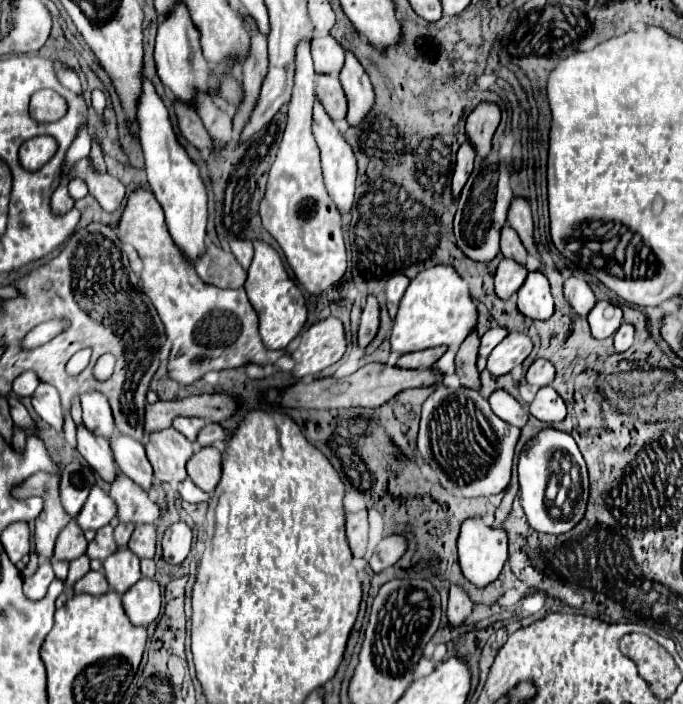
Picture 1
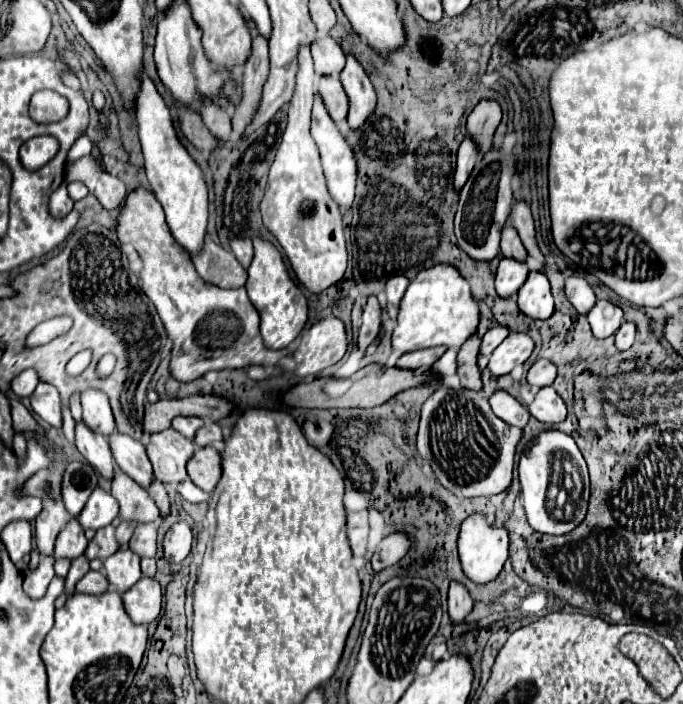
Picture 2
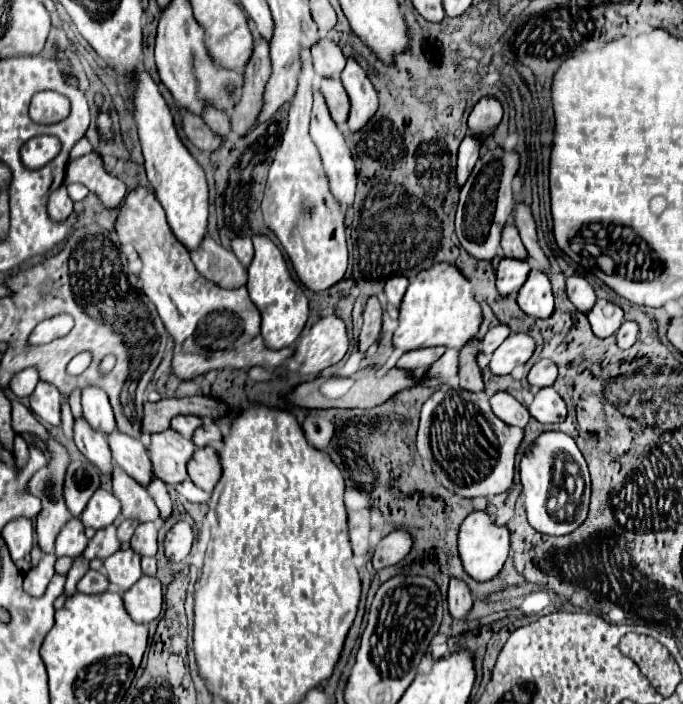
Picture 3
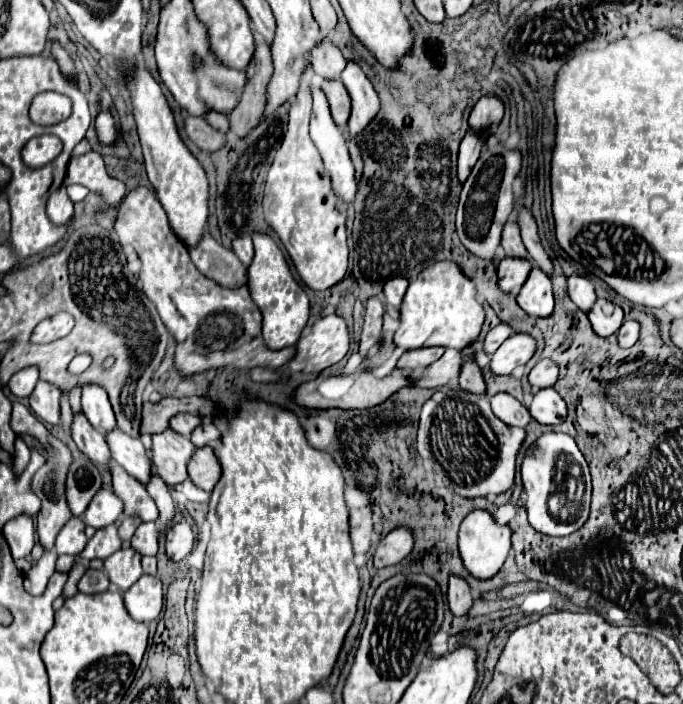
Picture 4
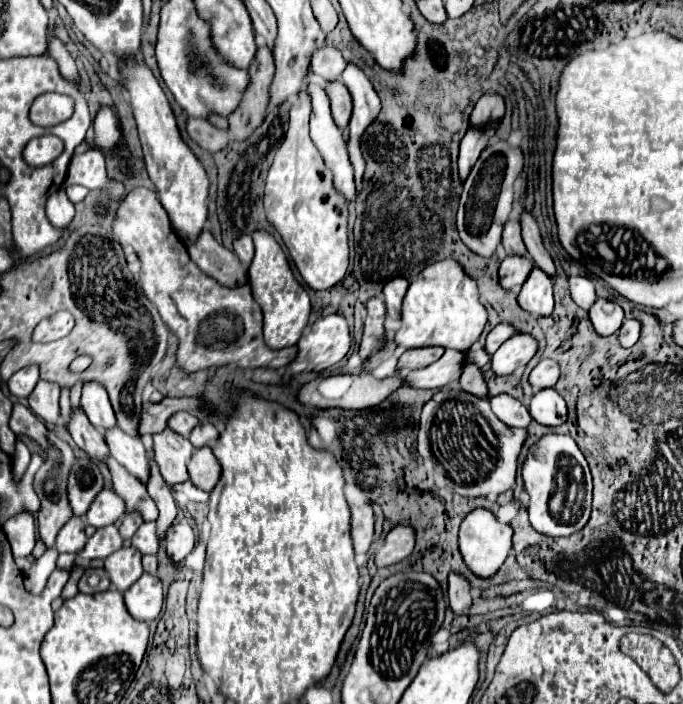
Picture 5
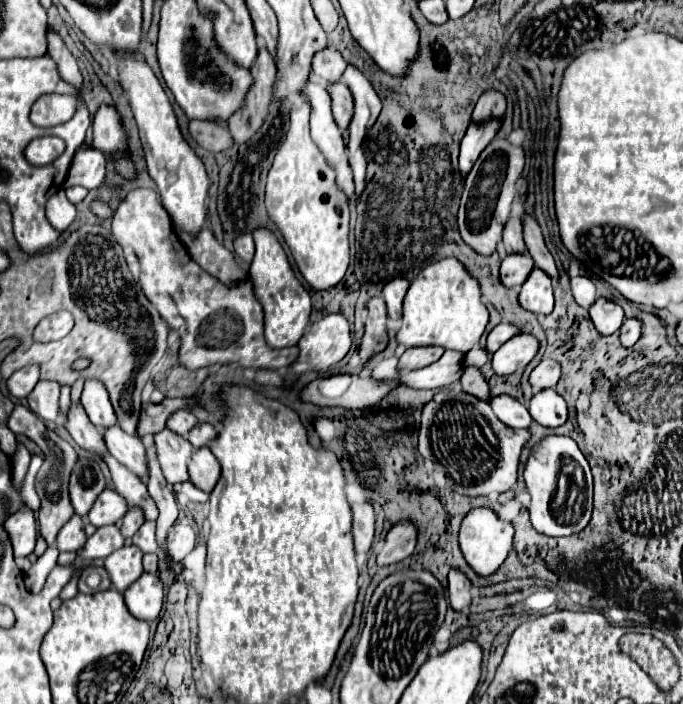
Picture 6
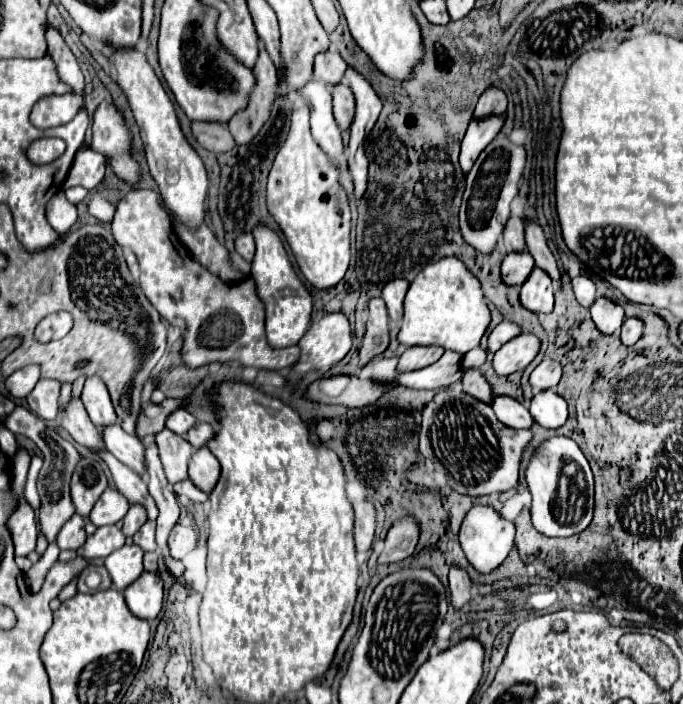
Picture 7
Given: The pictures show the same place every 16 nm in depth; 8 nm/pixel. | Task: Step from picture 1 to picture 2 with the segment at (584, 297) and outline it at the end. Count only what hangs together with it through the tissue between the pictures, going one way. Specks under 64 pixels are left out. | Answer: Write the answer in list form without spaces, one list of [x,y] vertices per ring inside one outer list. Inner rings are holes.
[[[578,276],[566,278],[566,296],[580,314],[588,314],[592,306],[596,304],[592,286],[584,278],[578,278]]]

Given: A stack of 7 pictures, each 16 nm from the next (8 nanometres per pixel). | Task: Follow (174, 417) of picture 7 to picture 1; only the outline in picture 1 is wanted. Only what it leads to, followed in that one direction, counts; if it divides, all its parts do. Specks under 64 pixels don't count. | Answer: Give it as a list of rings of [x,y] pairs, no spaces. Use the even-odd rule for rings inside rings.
[[[178,416],[178,418],[174,418],[172,426],[174,426],[178,432],[182,432],[188,440],[196,442],[196,432],[204,426],[204,420],[200,420],[200,418],[182,418],[182,416]]]

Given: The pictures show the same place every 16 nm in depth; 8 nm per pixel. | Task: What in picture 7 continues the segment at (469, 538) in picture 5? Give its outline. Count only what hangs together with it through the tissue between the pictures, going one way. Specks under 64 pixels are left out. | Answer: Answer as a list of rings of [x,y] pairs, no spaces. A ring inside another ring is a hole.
[[[472,506],[468,510],[464,522],[462,522],[462,528],[460,528],[460,544],[464,548],[466,558],[472,562],[472,566],[476,570],[492,572],[504,562],[504,558],[512,550],[514,534],[516,534],[514,522],[504,520],[496,508],[492,508],[492,506]]]

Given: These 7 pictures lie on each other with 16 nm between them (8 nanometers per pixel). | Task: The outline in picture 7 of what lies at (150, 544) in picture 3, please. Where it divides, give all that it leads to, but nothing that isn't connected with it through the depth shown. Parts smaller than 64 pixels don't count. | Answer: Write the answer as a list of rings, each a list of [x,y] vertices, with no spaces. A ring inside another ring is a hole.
[[[148,520],[148,522],[134,534],[134,542],[136,542],[144,552],[152,552],[152,550],[156,550],[154,530],[156,530],[156,522]]]

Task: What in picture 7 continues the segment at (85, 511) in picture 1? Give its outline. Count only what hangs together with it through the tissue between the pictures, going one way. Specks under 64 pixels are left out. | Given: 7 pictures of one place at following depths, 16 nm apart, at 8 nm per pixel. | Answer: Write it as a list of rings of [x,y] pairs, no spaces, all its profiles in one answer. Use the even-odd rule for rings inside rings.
[[[108,488],[104,490],[104,494],[98,498],[96,506],[92,508],[90,512],[90,520],[96,524],[96,526],[106,526],[106,524],[116,524],[120,522],[126,512],[128,512],[130,504],[128,500],[116,490],[116,488]]]

